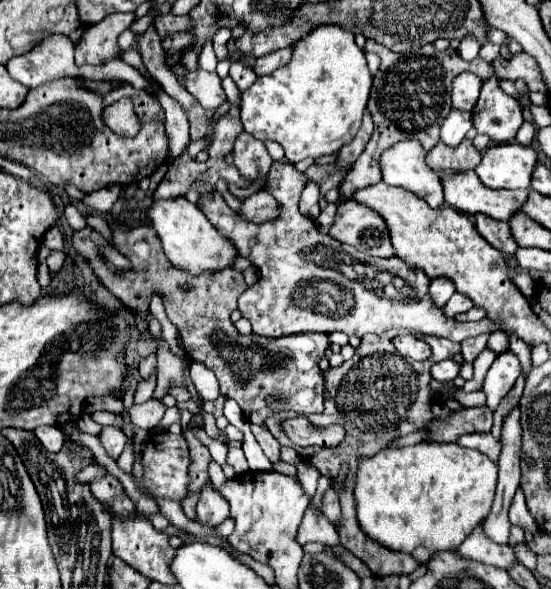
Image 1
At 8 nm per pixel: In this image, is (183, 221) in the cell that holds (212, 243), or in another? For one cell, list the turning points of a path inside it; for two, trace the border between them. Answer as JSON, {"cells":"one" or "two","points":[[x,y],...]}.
{"cells":"one","points":[[202,236]]}

